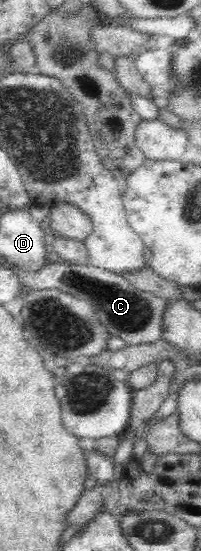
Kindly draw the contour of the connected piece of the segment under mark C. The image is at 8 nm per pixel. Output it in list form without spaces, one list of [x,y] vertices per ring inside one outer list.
[[[61,260],[59,263],[47,265],[47,268],[36,273],[19,270],[18,276],[19,280],[28,286],[30,290],[60,290],[86,300],[94,308],[103,326],[108,328],[113,336],[123,337],[123,339],[126,340],[126,342],[130,342],[131,345],[162,339],[164,316],[171,301],[159,298],[153,293],[143,292],[135,288],[123,275],[116,275],[108,270],[83,263],[69,263]]]

